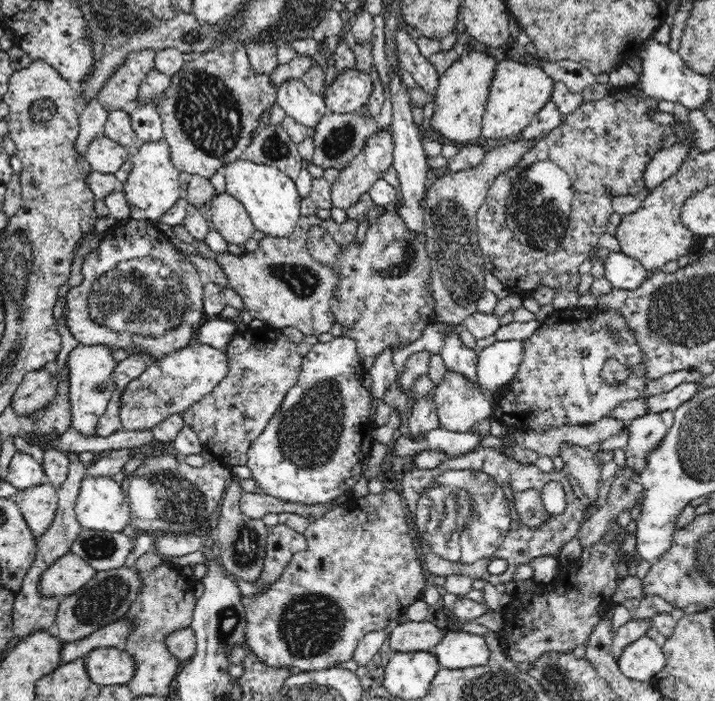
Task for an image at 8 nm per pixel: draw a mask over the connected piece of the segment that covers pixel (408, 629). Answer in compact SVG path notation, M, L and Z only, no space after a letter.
M431 622L398 624L389 634L389 644L396 652L426 651L434 653L444 634Z

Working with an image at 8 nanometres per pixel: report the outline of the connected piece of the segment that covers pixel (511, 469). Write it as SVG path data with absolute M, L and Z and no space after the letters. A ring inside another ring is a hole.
M478 448L460 456L453 456L450 460L442 462L433 469L414 467L400 478L403 486L402 497L408 509L413 512L419 535L421 551L427 556L424 567L429 577L448 577L463 575L473 580L482 580L501 588L513 581L520 565L530 565L540 556L558 557L562 548L572 542L583 523L584 503L577 499L572 486L567 480L568 472L563 471L542 472L536 465L526 462L520 463L512 456L502 454L494 448ZM547 482L560 482L564 489L566 508L560 515L550 516L549 520L538 527L528 527L516 516L514 496L524 489L540 490ZM494 559L508 561L508 570L500 575L493 576L488 572L488 565Z

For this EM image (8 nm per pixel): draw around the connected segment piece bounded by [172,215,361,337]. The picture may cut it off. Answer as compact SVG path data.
M315 215L301 216L297 224L299 230L292 235L267 235L259 242L259 248L255 252L244 252L240 255L229 252L224 255L212 254L204 242L198 242L190 235L184 224L172 226L172 233L179 241L194 245L201 255L214 257L222 265L228 275L230 287L240 293L244 299L244 307L250 311L256 324L270 324L277 329L297 328L306 336L318 337L330 332L336 323L334 304L336 292L340 288L340 275L332 265L314 260L306 243L307 236L303 232L308 232L313 227L322 228L334 238L339 248L348 248L356 241L360 224L361 222L354 218L348 218L346 222L338 224L332 219L318 219Z

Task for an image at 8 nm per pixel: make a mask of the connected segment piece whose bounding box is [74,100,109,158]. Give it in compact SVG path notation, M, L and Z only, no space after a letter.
M98 101L87 103L84 112L79 115L79 132L74 144L74 151L78 156L85 158L93 140L104 133L108 118L108 111Z

